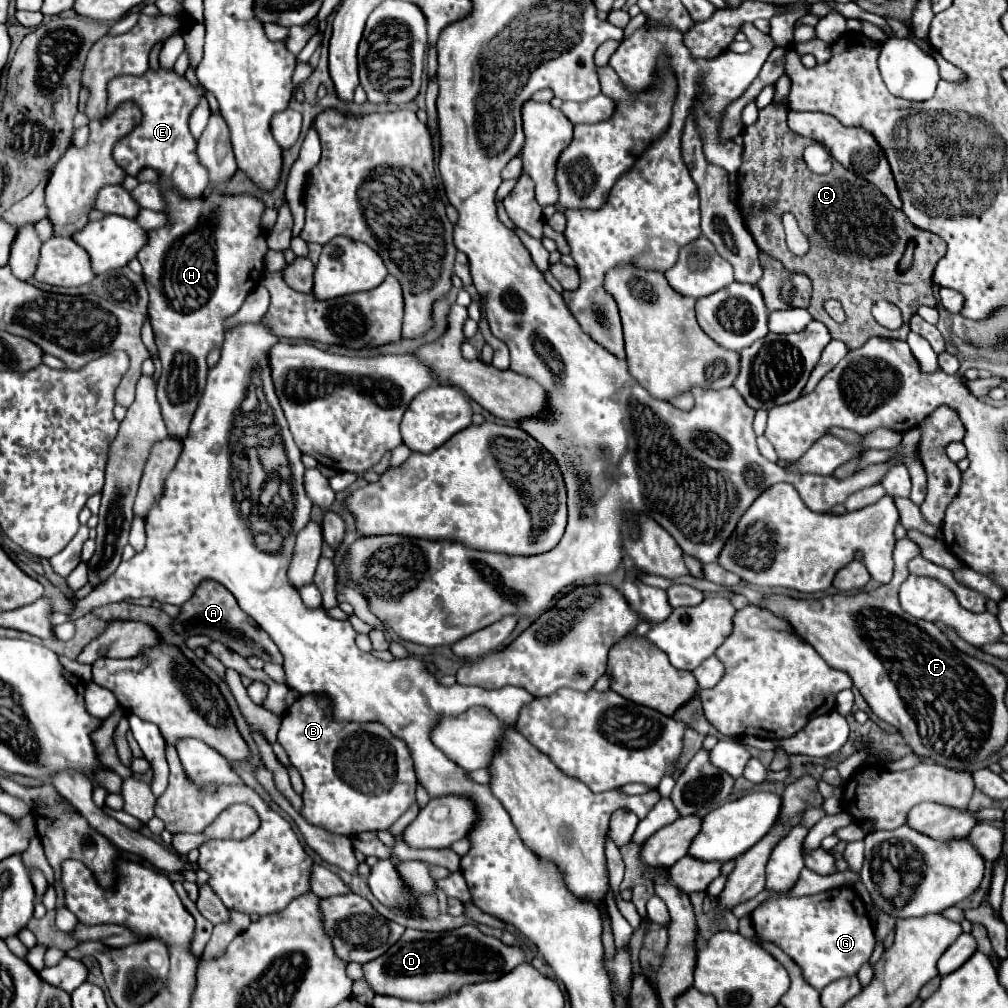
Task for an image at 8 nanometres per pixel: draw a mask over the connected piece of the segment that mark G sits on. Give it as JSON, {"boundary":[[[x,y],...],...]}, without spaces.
{"boundary":[[[801,826],[794,827],[785,839],[777,843],[767,863],[767,881],[765,889],[773,895],[765,899],[753,913],[753,927],[759,937],[769,939],[783,947],[787,955],[803,969],[805,981],[821,991],[829,983],[853,977],[859,969],[869,961],[875,949],[875,931],[871,927],[867,907],[859,899],[859,895],[843,885],[817,895],[793,897],[789,891],[799,879],[803,865],[801,848],[809,829]]]}

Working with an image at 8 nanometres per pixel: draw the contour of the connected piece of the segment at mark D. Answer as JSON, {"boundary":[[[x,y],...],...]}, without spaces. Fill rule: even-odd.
{"boundary":[[[463,925],[447,933],[407,929],[399,943],[393,945],[385,955],[363,965],[363,975],[377,995],[393,995],[411,1001],[433,1001],[447,993],[459,991],[467,983],[499,979],[523,961],[525,955],[519,947],[507,947],[499,939],[483,935],[475,925]]]}

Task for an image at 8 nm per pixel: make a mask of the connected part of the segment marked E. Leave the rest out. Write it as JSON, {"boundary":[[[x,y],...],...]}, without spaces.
{"boundary":[[[159,67],[157,71],[149,69],[141,77],[119,75],[109,81],[105,117],[111,117],[115,109],[127,101],[137,103],[141,111],[141,121],[135,125],[135,129],[115,143],[113,161],[131,177],[137,177],[139,171],[145,167],[165,167],[165,181],[161,181],[159,185],[143,185],[141,189],[135,189],[131,193],[131,197],[141,203],[143,209],[163,209],[163,199],[159,191],[169,185],[173,185],[181,193],[187,193],[189,197],[199,197],[205,191],[209,169],[197,159],[197,141],[189,131],[189,117],[199,101],[205,99],[205,93],[207,91],[203,87],[191,85],[187,77],[177,75],[175,69],[165,67]]]}

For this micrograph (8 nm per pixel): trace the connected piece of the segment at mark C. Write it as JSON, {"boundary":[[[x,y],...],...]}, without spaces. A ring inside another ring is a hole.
{"boundary":[[[767,105],[765,109],[759,111],[759,119],[751,125],[745,127],[743,131],[743,165],[737,171],[737,183],[739,183],[739,209],[741,209],[741,217],[743,223],[747,227],[747,231],[751,233],[753,241],[757,243],[761,253],[767,253],[769,257],[785,263],[785,267],[793,273],[803,273],[811,279],[813,283],[813,297],[811,297],[811,307],[809,313],[813,315],[815,321],[825,323],[825,327],[829,329],[833,339],[839,339],[847,345],[847,349],[857,349],[861,347],[869,337],[887,337],[887,339],[907,339],[909,333],[909,319],[917,313],[917,309],[921,305],[929,305],[935,307],[935,295],[933,295],[933,285],[931,285],[931,275],[933,275],[933,267],[937,265],[937,261],[945,255],[947,247],[945,241],[929,231],[921,231],[917,227],[913,227],[913,223],[909,223],[909,219],[905,219],[905,215],[895,209],[889,207],[889,201],[865,179],[861,179],[855,173],[849,173],[845,167],[841,167],[841,163],[833,161],[833,169],[827,175],[817,175],[811,173],[805,163],[803,163],[803,149],[807,145],[811,145],[811,139],[803,139],[797,133],[789,131],[785,119],[787,119],[787,105]],[[789,211],[795,215],[797,223],[801,225],[803,235],[809,239],[809,251],[805,255],[793,255],[785,243],[785,231],[781,225],[781,215]],[[909,241],[915,241],[915,253],[913,253],[913,263],[909,269],[899,269],[899,261],[903,257],[903,251],[907,247]],[[827,299],[837,299],[841,301],[847,321],[843,325],[837,325],[823,309],[823,303]],[[879,299],[887,299],[891,303],[895,303],[901,313],[903,313],[903,325],[897,331],[889,331],[885,327],[881,327],[873,315],[871,315],[871,307],[879,301]]]}

